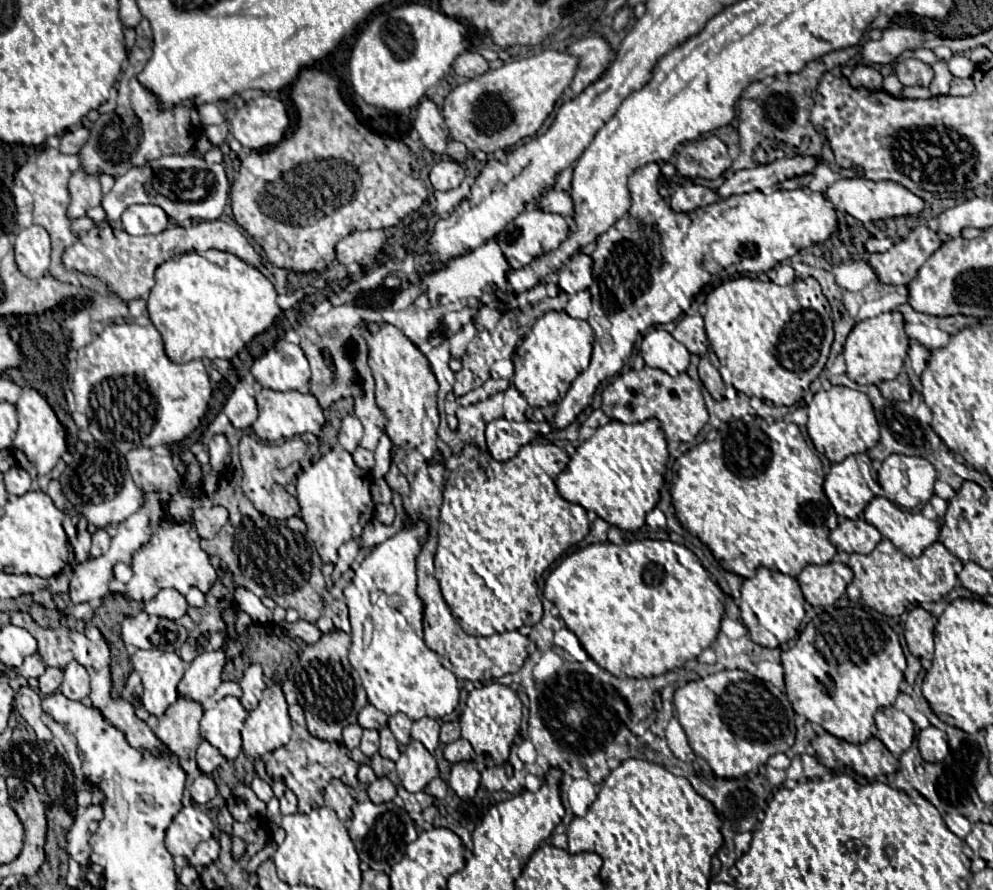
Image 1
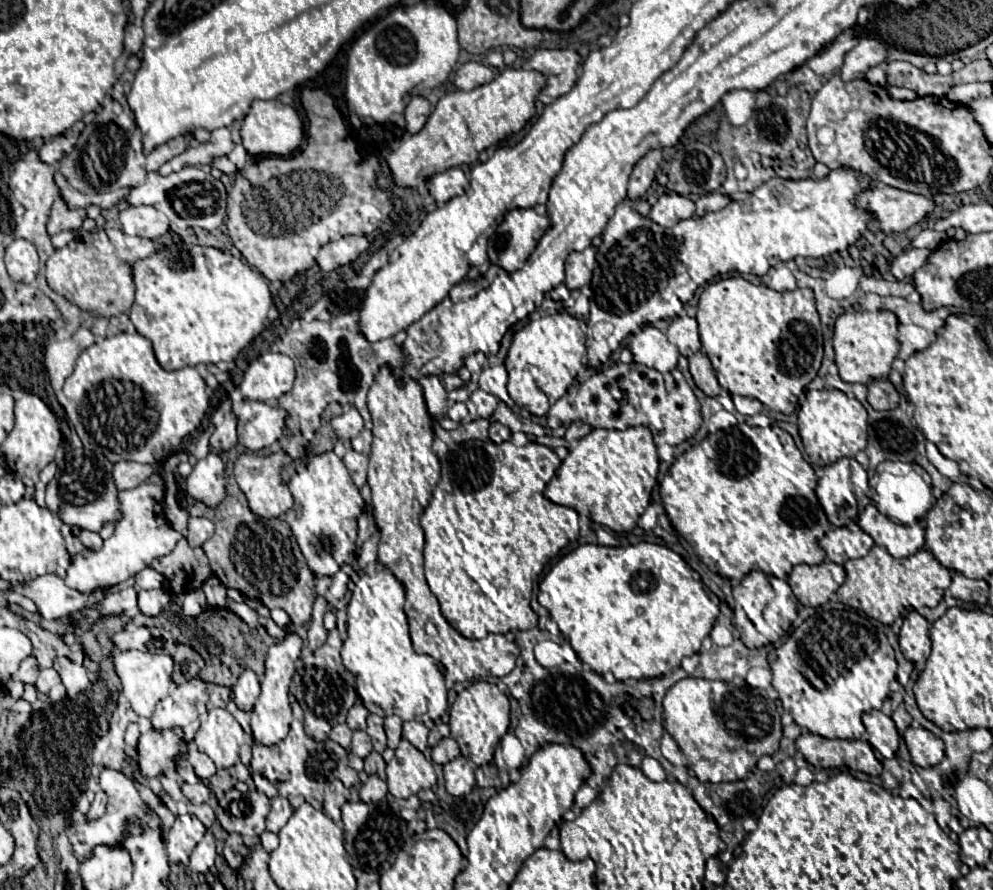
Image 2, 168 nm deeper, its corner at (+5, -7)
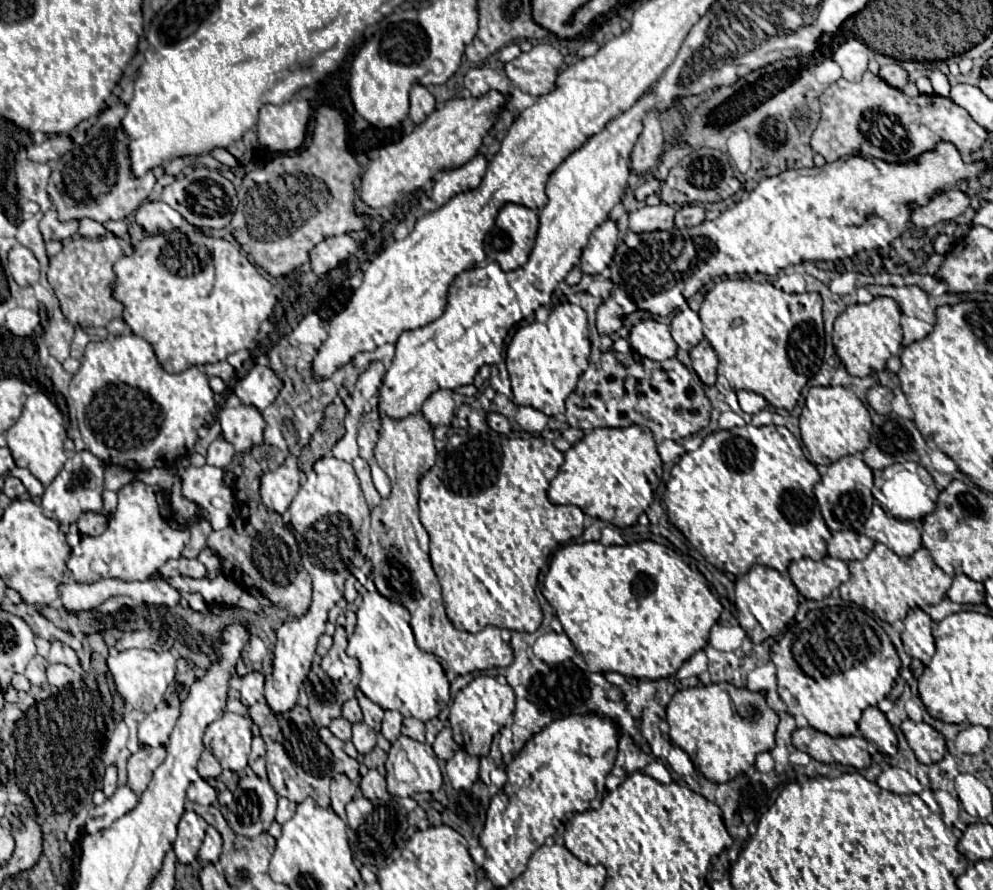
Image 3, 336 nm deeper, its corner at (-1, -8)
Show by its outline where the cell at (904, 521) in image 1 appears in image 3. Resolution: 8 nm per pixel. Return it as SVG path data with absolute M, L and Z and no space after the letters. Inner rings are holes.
M879 503L873 505L873 511L865 521L865 535L887 545L899 557L909 557L921 547L921 523L895 519L887 515Z

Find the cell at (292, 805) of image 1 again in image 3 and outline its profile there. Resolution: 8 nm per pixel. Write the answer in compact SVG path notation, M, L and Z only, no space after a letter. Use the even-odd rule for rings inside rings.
M279 797L279 807L277 807L277 817L275 817L275 821L277 821L279 825L287 823L287 821L295 815L295 809L297 809L297 803L293 803L293 801L285 799L285 797Z

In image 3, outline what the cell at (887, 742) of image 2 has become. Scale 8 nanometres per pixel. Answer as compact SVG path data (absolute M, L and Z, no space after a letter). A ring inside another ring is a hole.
M877 707L865 709L859 721L859 731L868 742L876 745L879 752L891 757L897 755L897 735L887 717Z

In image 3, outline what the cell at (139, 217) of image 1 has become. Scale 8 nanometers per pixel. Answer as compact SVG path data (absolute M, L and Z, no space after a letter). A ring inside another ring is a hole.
M145 201L135 213L135 221L149 235L157 235L177 229L185 219L163 201Z

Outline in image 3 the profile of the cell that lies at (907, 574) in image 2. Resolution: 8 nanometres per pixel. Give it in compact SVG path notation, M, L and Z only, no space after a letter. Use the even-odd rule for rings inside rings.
M875 543L873 551L863 561L849 561L849 571L851 579L839 587L841 598L873 611L881 621L887 623L904 620L914 605L941 603L953 583L953 577L933 563L925 547L921 547L911 557L899 557L883 543Z

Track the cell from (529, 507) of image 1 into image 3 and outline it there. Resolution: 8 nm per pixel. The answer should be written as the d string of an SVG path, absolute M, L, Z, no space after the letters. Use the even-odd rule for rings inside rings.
M495 431L453 435L439 453L433 469L419 483L421 523L431 537L429 555L443 589L447 617L457 629L479 633L487 625L533 633L543 613L535 595L541 569L555 549L583 535L583 511L575 505L553 505L547 499L551 479L563 463L563 453L549 439L507 439Z

